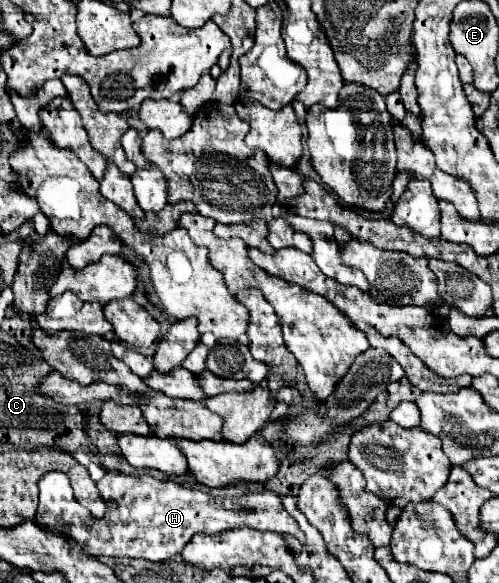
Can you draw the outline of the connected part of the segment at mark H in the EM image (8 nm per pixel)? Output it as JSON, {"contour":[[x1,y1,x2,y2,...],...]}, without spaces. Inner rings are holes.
{"contour":[[47,472,41,482,39,482,39,510,37,510,37,522,41,526,51,526,51,528,61,528,65,524,71,526,71,538,83,546,85,554,91,558,107,556,107,558,145,558,149,562,165,562,177,554,183,552,185,544,191,540,193,534,205,532,205,534,219,534,223,530,233,530,237,526,249,526,259,532,277,532,283,536,293,536,299,538,299,542,305,540,305,534,299,530,297,522,291,518,291,514,283,508,283,502,279,494,275,492,261,492,261,494,245,494,241,498,213,498,201,490,185,488,173,480,157,480,153,476,147,478,137,478,137,476,127,476,121,472,107,472,103,480,97,482,97,488,101,492,101,498,107,502,115,502,115,508,111,512,107,510,105,518,93,520,91,514,87,512,85,506,81,506,73,496,71,482,67,474,63,472],[61,492,67,494,67,500,61,500]]}

